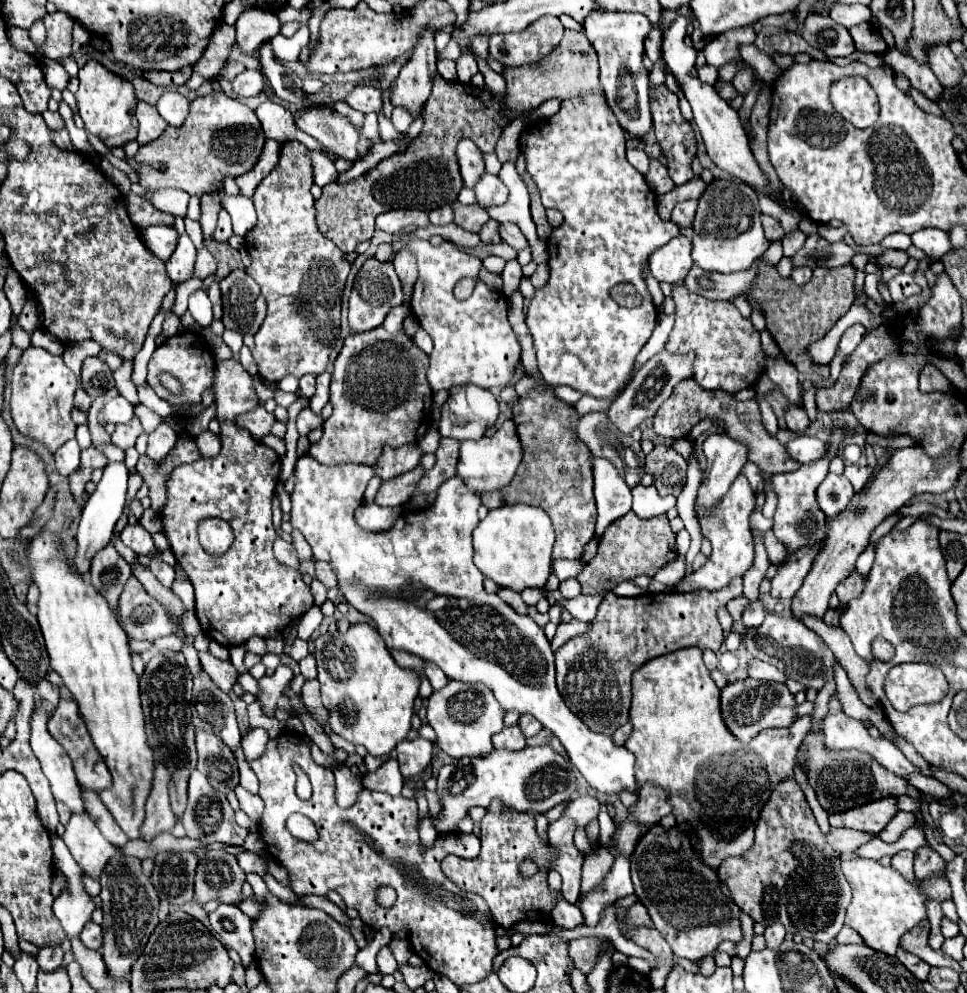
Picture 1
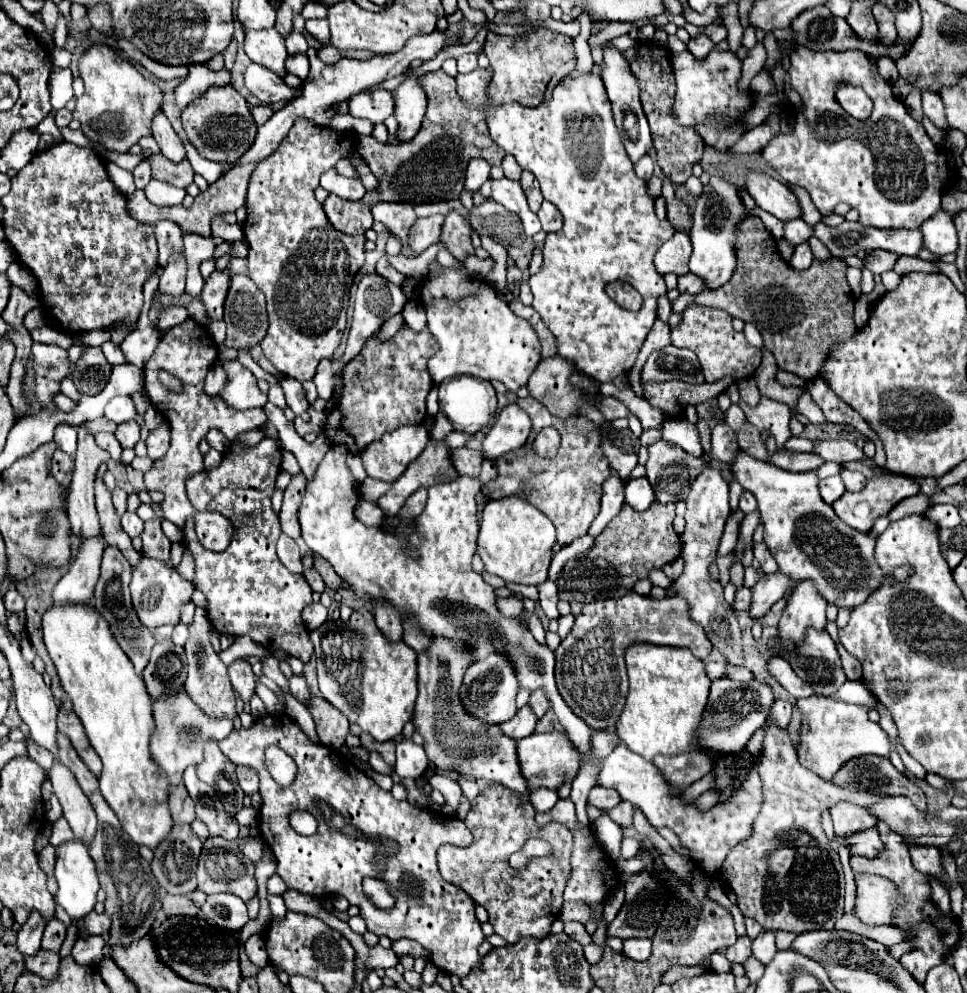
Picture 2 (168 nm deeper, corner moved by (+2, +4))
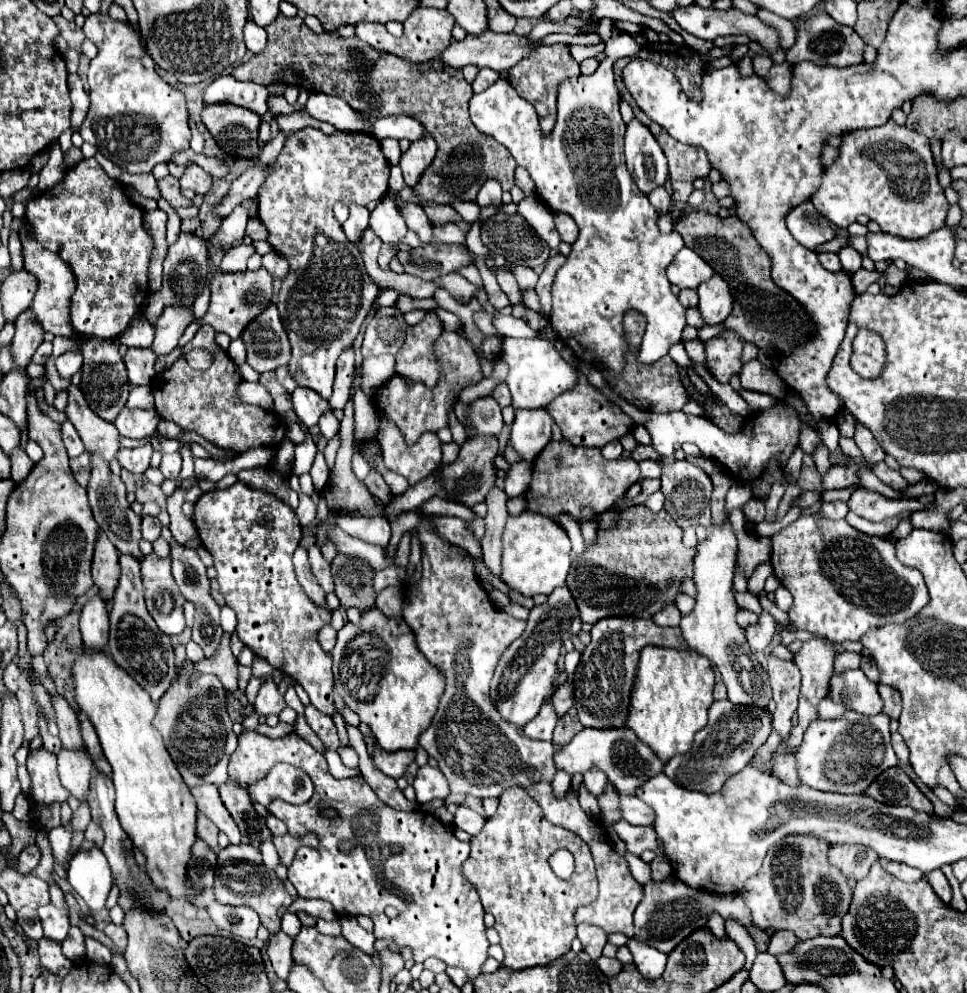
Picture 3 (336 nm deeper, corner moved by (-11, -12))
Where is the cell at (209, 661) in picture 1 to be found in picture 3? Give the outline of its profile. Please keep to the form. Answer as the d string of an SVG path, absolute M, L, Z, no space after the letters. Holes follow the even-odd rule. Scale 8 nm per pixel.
M268 678L268 680L260 686L260 692L258 692L258 696L256 696L256 706L254 706L254 710L256 710L260 716L268 716L268 714L280 714L284 708L286 708L284 696L278 692L278 686Z

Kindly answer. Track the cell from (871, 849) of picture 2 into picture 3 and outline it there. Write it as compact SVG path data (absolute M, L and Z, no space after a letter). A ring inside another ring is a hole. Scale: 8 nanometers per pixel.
M880 858L880 864L892 874L896 876L898 880L902 882L918 882L924 878L924 872L918 872L918 868L910 868L906 864L898 864L898 862L890 862L890 860L882 860Z

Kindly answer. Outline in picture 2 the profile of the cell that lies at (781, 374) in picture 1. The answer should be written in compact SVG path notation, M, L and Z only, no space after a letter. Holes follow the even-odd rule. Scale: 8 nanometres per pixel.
M803 392L799 396L799 400L797 400L797 412L801 416L805 416L811 424L823 424L823 422L827 422L825 416L823 416L823 412L821 412L821 408L813 402L813 398L807 392Z

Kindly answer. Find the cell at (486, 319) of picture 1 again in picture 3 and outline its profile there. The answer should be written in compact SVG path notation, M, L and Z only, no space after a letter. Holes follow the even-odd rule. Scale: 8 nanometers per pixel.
M504 338L500 358L510 366L506 384L512 394L514 408L540 408L550 404L562 392L578 384L578 370L572 368L548 340L540 338Z

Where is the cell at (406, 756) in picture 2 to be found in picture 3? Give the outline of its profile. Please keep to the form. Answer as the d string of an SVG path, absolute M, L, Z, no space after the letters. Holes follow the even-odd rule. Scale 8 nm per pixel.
M428 764L418 770L418 776L414 780L414 790L416 790L418 804L428 804L434 798L446 800L446 796L450 794L448 780L444 778L444 774Z

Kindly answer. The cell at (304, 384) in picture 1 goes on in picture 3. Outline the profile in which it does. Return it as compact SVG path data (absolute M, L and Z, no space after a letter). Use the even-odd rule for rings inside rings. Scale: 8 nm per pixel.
M326 412L326 414L322 414L322 418L318 422L318 428L320 428L320 434L326 440L332 440L338 434L338 430L340 430L340 422L336 420L336 416L332 412Z

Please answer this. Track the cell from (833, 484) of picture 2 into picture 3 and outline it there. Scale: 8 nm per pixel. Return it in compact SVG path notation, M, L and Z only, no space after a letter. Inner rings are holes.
M828 502L820 506L820 514L830 520L842 520L848 514L848 506L846 502Z

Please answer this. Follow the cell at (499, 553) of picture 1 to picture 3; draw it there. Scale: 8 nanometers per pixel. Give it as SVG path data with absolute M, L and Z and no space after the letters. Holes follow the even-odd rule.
M522 512L520 516L508 516L506 528L504 528L504 552L502 552L502 580L518 590L524 596L534 596L534 594L550 594L556 586L566 584L566 576L570 570L570 538L568 534L548 516L538 516L536 512Z

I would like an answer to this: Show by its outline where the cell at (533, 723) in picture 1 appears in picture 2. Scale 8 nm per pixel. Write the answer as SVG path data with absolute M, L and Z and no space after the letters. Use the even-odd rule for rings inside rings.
M533 692L531 698L529 698L529 706L531 706L531 710L535 712L535 716L541 718L541 716L547 712L549 702L547 702L547 698L545 698L543 692Z

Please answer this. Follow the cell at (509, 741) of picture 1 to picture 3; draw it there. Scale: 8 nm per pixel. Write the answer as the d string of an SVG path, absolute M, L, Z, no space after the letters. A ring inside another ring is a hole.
M546 702L538 716L534 720L530 720L530 724L524 726L524 734L528 738L536 738L536 740L552 740L552 732L554 732L554 726L556 726L556 712L552 708L552 702Z

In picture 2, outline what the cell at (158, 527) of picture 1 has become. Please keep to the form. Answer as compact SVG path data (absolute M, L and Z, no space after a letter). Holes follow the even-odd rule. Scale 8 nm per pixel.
M159 518L145 522L145 532L141 538L143 538L143 550L141 550L143 554L147 554L149 558L157 558L161 562L171 564L171 556L169 556L171 542L163 534Z

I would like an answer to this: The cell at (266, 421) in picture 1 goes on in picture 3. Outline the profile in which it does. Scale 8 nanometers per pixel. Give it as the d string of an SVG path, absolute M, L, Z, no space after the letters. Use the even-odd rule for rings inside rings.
M202 324L196 336L182 348L182 356L168 370L154 378L152 392L156 400L156 412L160 418L176 422L182 430L194 430L218 448L246 452L248 448L258 446L278 446L286 438L286 424L272 410L236 402L238 384L242 382L240 368L230 360L226 350L214 342L214 336L214 328ZM192 348L206 348L214 356L214 362L206 372L192 370L184 360L186 350Z

